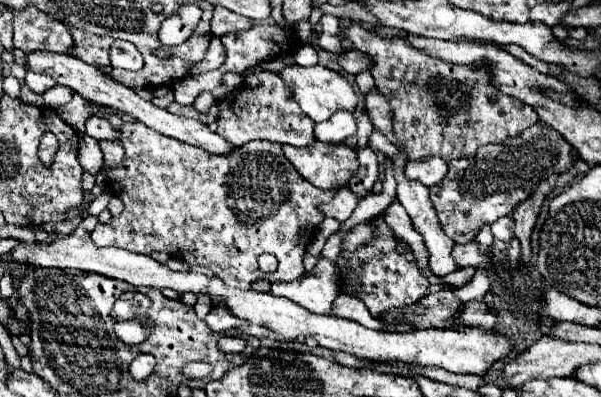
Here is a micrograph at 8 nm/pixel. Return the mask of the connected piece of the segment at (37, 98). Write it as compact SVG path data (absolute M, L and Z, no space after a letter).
M26 84L20 87L20 100L26 104L36 105L38 107L43 107L44 105L42 95L31 91Z

